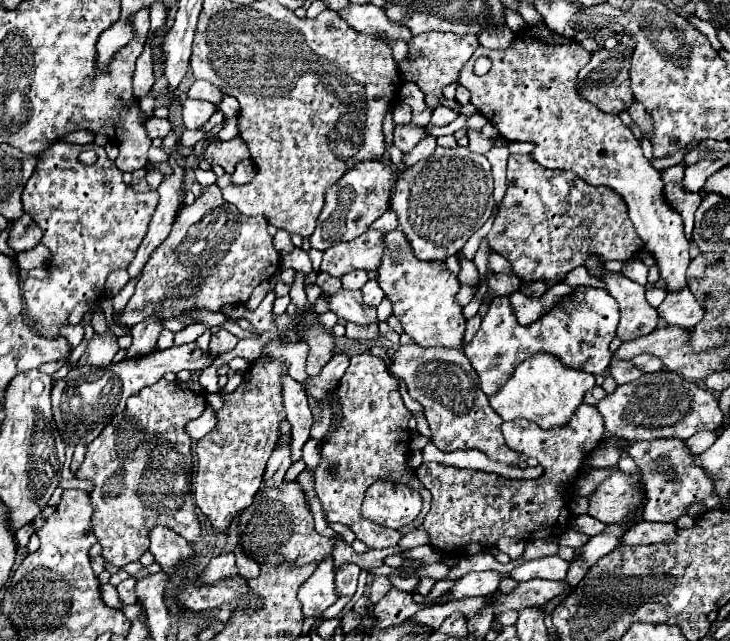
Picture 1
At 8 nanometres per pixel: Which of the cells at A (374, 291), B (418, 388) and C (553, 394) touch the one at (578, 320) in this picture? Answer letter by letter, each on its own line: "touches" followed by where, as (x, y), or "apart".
A: apart
B: touches (476, 373)
C: touches (550, 355)

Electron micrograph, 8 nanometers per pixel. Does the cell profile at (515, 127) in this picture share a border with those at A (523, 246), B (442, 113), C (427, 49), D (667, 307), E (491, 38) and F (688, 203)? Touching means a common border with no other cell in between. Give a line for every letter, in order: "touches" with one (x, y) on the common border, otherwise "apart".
A: touches (621, 198)
B: apart
C: touches (465, 63)
D: touches (678, 291)
E: touches (497, 49)
F: touches (672, 208)

